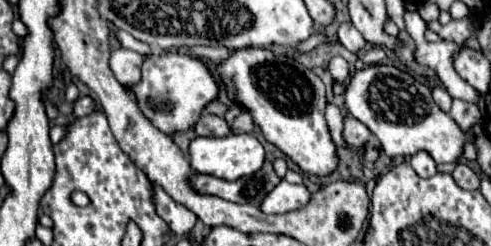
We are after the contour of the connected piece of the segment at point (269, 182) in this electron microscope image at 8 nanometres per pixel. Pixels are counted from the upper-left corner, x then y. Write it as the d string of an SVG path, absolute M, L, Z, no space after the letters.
M267 159L261 171L241 177L237 181L225 181L211 175L195 173L195 189L203 189L203 193L215 193L219 197L227 197L227 201L235 203L251 203L259 205L259 201L281 181L275 173L273 163Z

